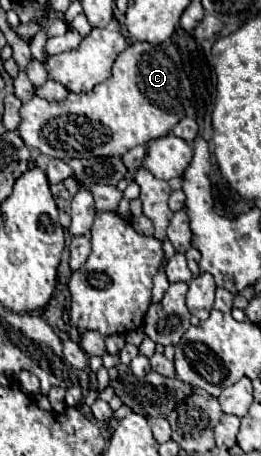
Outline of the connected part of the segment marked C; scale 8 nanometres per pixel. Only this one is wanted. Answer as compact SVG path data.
M165 41L165 43L131 43L119 57L117 57L117 61L115 61L115 65L113 65L113 75L105 81L105 83L99 83L93 91L89 91L89 93L69 93L67 95L67 99L63 99L63 101L53 101L53 103L49 103L49 101L45 101L45 99L41 99L41 97L33 97L29 103L25 103L23 107L21 107L21 117L23 117L23 121L21 121L21 125L19 125L19 135L21 135L21 139L27 143L27 147L29 149L37 149L37 151L41 151L43 155L49 155L49 157L55 157L55 159L61 159L61 161L71 161L71 159L75 159L75 157L83 157L83 159L91 159L91 157L111 157L111 155L123 155L123 153L127 153L129 149L133 149L133 147L137 147L137 145L145 145L145 143L149 143L149 141L153 141L153 139L159 139L159 137L165 137L175 125L177 125L177 121L179 119L183 119L185 117L185 109L187 109L187 105L189 105L189 101L191 101L191 93L193 93L193 89L191 89L191 83L189 83L189 79L187 79L187 75L185 75L185 71L183 71L183 65L181 65L181 59L179 59L179 51L177 51L177 47L171 43L171 41Z

